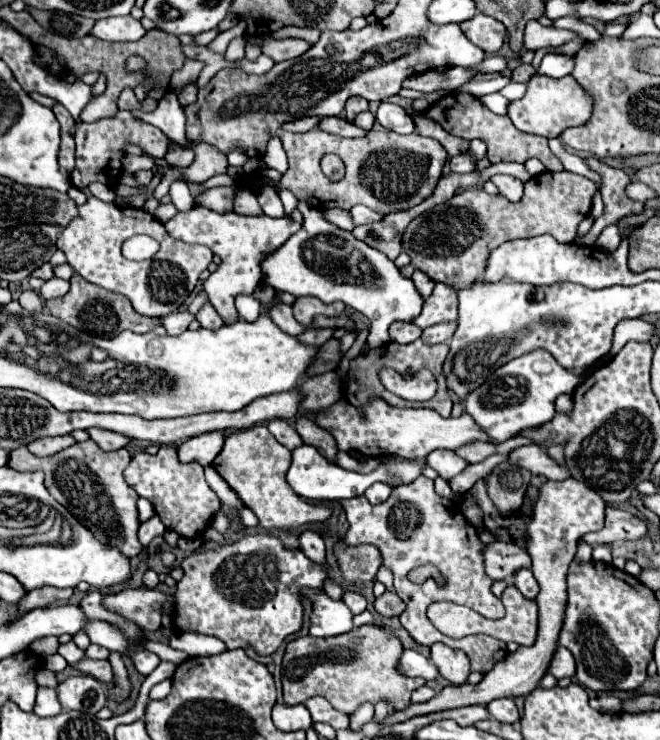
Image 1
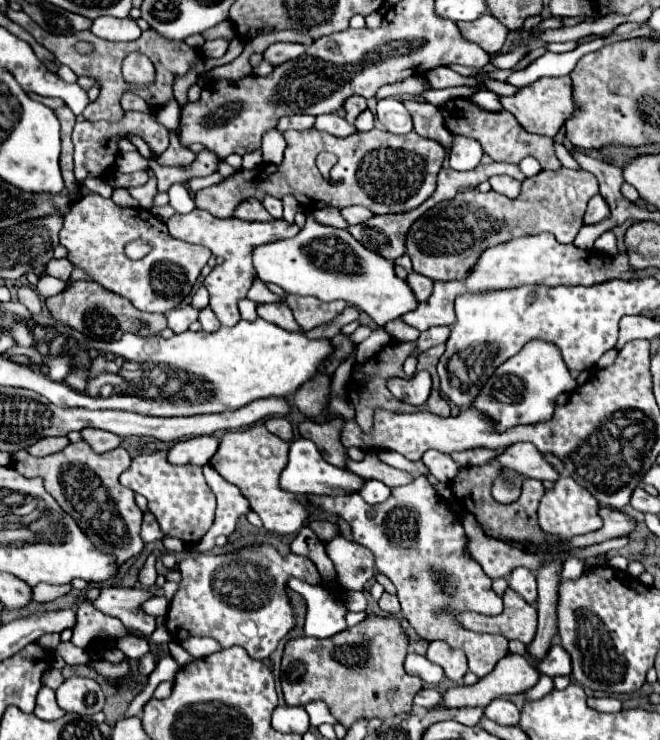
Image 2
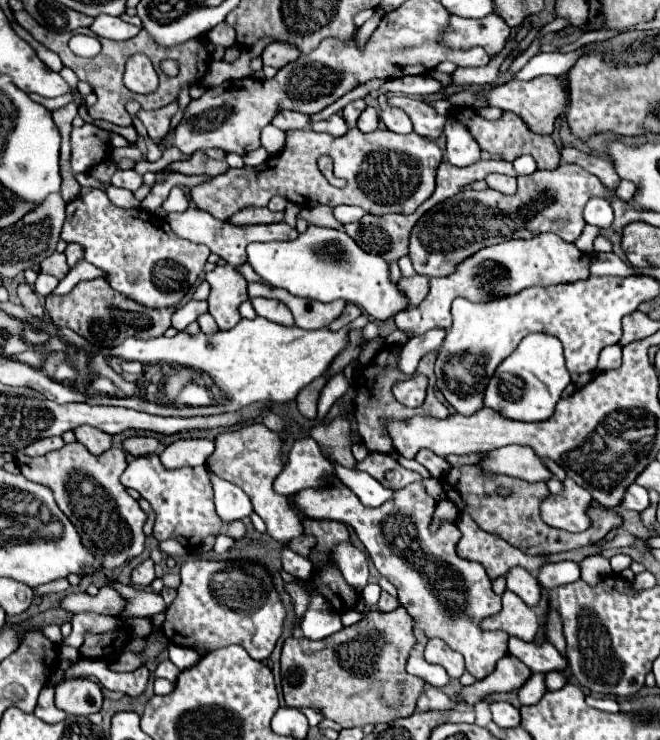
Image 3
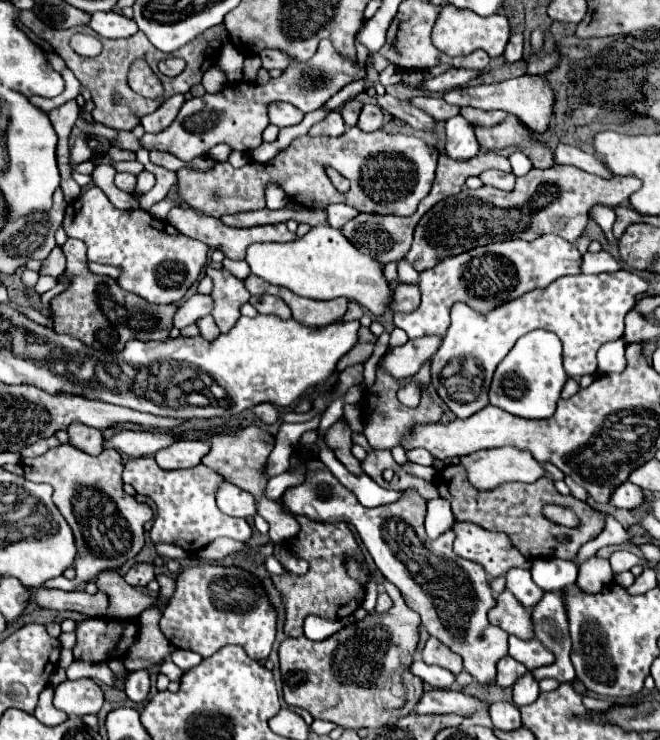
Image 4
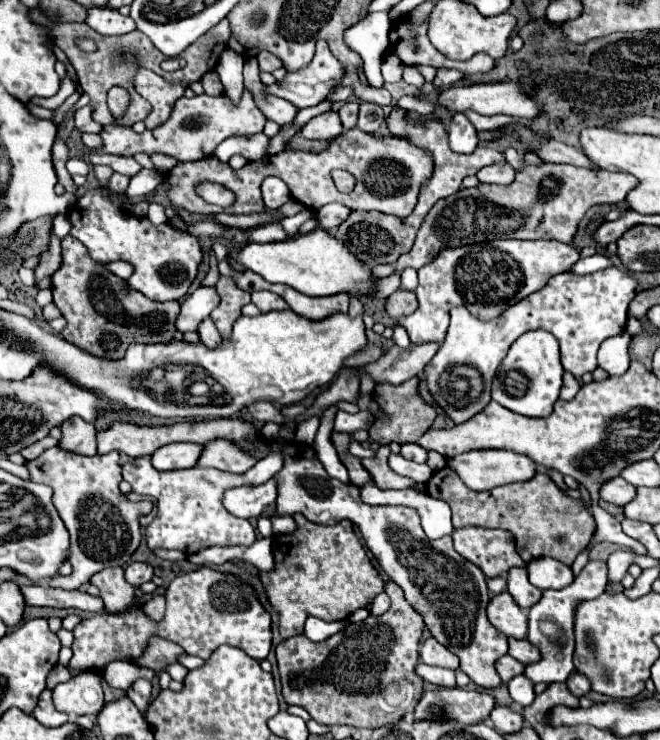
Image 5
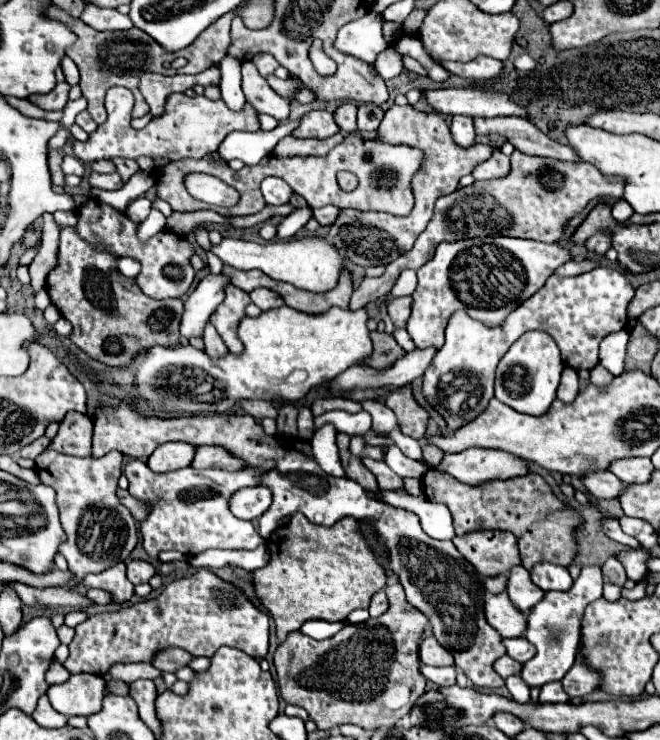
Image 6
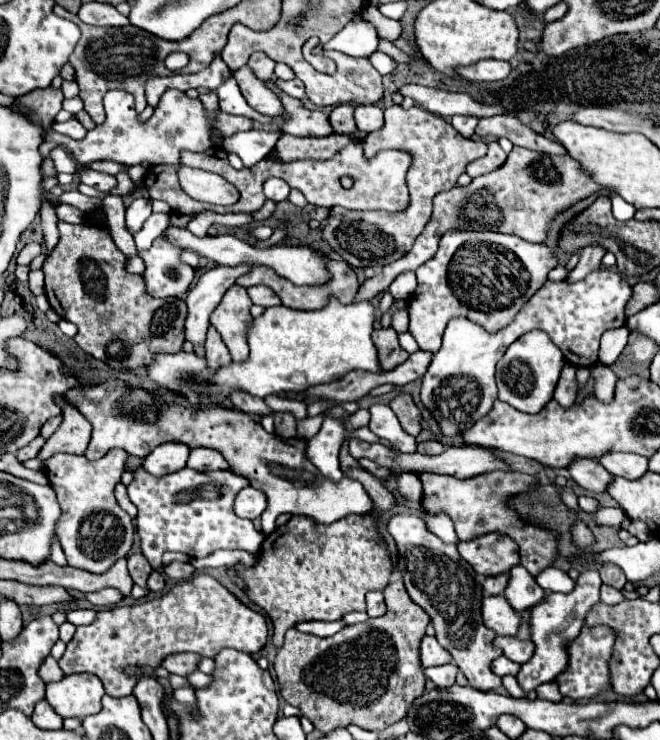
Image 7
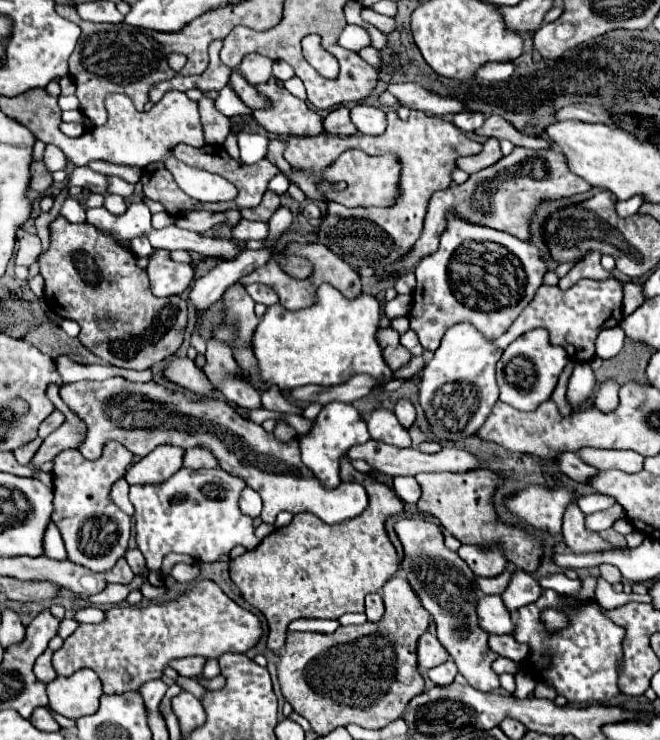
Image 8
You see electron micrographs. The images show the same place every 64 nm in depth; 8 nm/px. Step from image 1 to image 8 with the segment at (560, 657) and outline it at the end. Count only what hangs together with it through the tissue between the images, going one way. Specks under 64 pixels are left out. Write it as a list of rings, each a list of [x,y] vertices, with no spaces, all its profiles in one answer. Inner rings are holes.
[[[490,634],[488,644],[498,656],[506,656],[514,662],[522,662],[522,658],[526,658],[528,646],[516,642],[512,634]]]

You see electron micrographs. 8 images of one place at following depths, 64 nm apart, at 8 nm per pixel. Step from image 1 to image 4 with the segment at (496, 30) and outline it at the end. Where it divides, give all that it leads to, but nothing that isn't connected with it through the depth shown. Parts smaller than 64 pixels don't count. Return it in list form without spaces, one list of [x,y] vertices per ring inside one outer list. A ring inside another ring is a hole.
[[[442,4],[438,22],[432,28],[432,44],[450,56],[468,56],[474,50],[484,50],[488,52],[490,58],[496,58],[504,54],[508,38],[510,38],[510,22],[504,14],[482,18],[472,10],[462,10],[452,4]]]

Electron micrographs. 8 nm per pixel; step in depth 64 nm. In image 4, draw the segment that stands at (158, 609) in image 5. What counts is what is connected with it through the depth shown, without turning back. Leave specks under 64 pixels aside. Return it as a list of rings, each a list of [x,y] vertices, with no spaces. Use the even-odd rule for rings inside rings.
[[[156,576],[156,580],[160,584],[158,600],[156,600],[156,604],[152,608],[146,608],[142,612],[142,616],[138,618],[140,624],[142,624],[142,636],[130,648],[130,654],[126,654],[126,658],[122,658],[124,666],[130,672],[148,670],[152,666],[158,666],[162,660],[166,660],[176,650],[164,638],[164,634],[158,628],[158,622],[160,622],[160,616],[162,616],[162,606],[172,596],[172,590],[174,590],[174,578],[170,578],[170,576]]]

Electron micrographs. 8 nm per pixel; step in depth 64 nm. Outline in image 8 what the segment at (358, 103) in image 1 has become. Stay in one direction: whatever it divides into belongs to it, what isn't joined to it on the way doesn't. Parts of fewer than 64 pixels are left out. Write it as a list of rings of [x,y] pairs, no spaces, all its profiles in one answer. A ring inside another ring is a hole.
[[[348,108],[332,110],[324,118],[324,130],[332,136],[352,136],[358,132],[356,126],[350,122],[350,110]]]

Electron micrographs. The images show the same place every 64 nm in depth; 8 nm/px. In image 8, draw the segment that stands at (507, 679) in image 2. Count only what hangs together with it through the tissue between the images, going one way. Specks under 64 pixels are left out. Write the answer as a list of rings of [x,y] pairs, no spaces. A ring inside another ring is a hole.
[[[498,658],[498,660],[492,664],[492,668],[494,668],[496,674],[504,674],[504,672],[516,674],[516,672],[518,672],[518,662],[512,662],[510,658]]]

